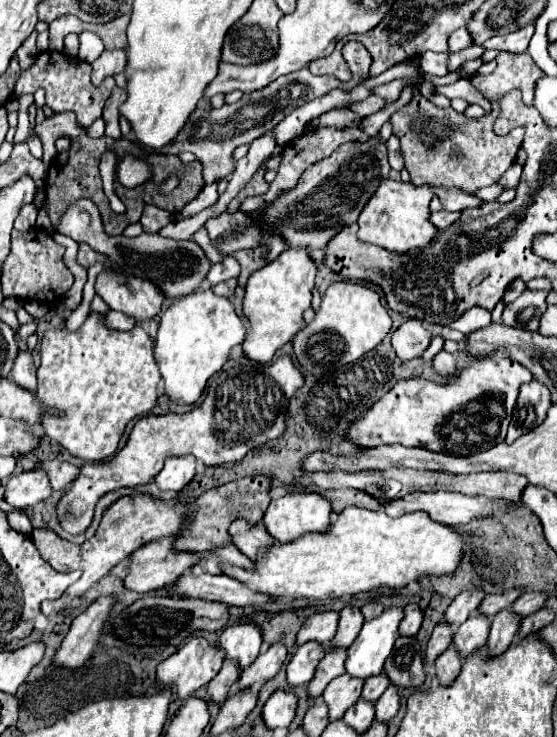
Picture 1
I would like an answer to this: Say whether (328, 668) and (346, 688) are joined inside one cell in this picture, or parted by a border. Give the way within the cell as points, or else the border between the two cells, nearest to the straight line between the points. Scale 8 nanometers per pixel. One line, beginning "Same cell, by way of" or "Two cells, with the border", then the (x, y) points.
Two cells, with the border (320, 699), (325, 688), (331, 683), (331, 680), (346, 673)

